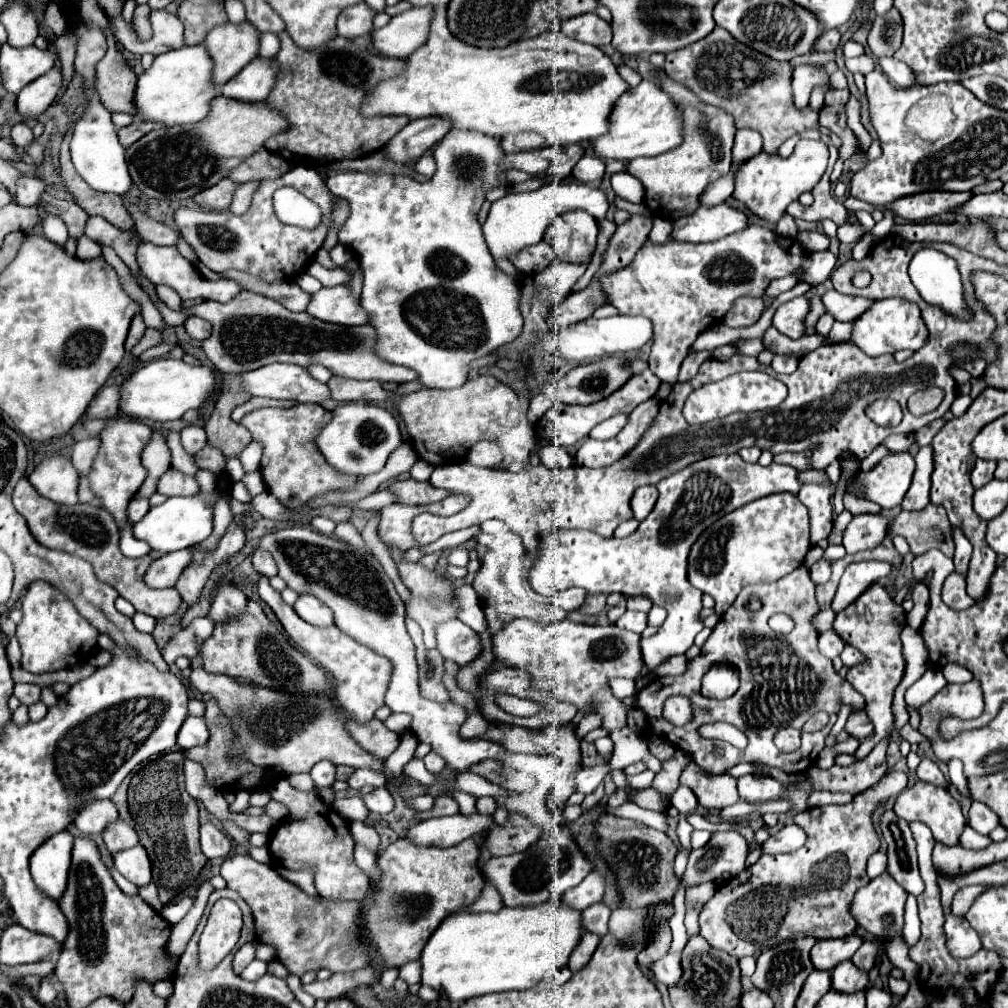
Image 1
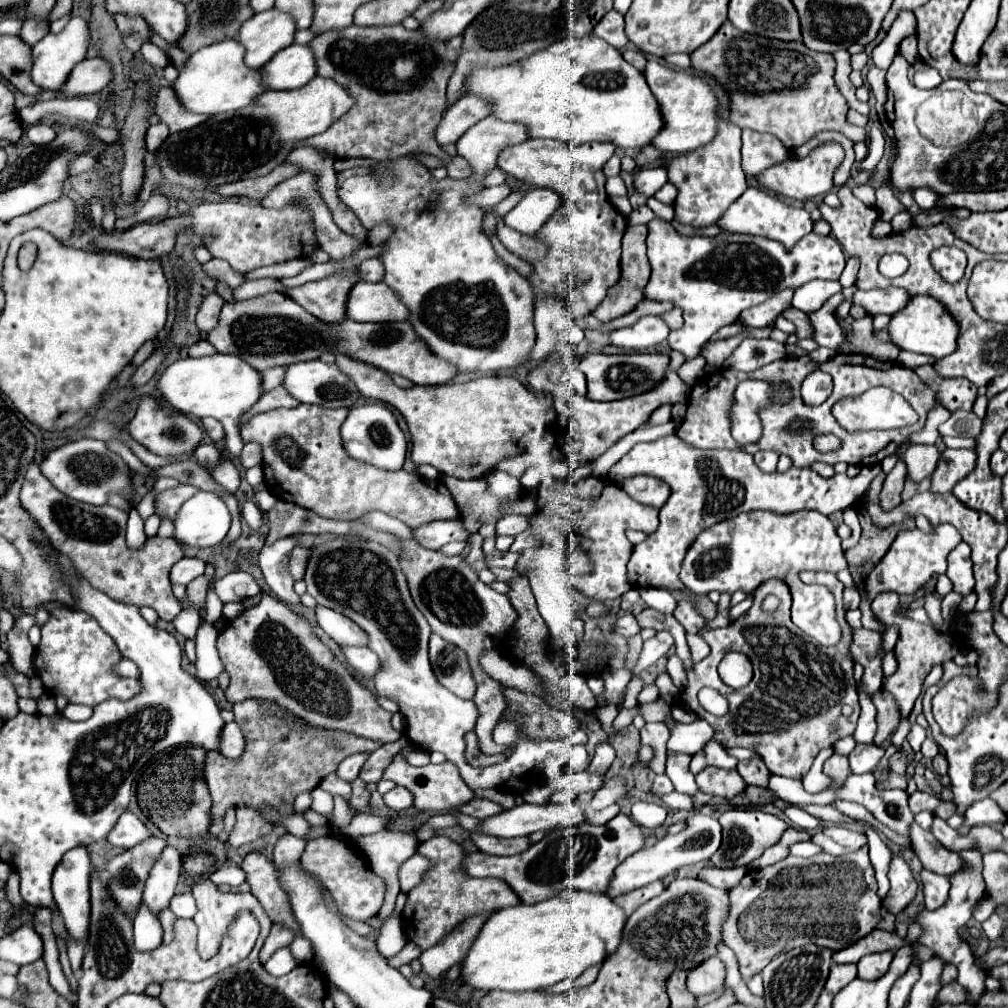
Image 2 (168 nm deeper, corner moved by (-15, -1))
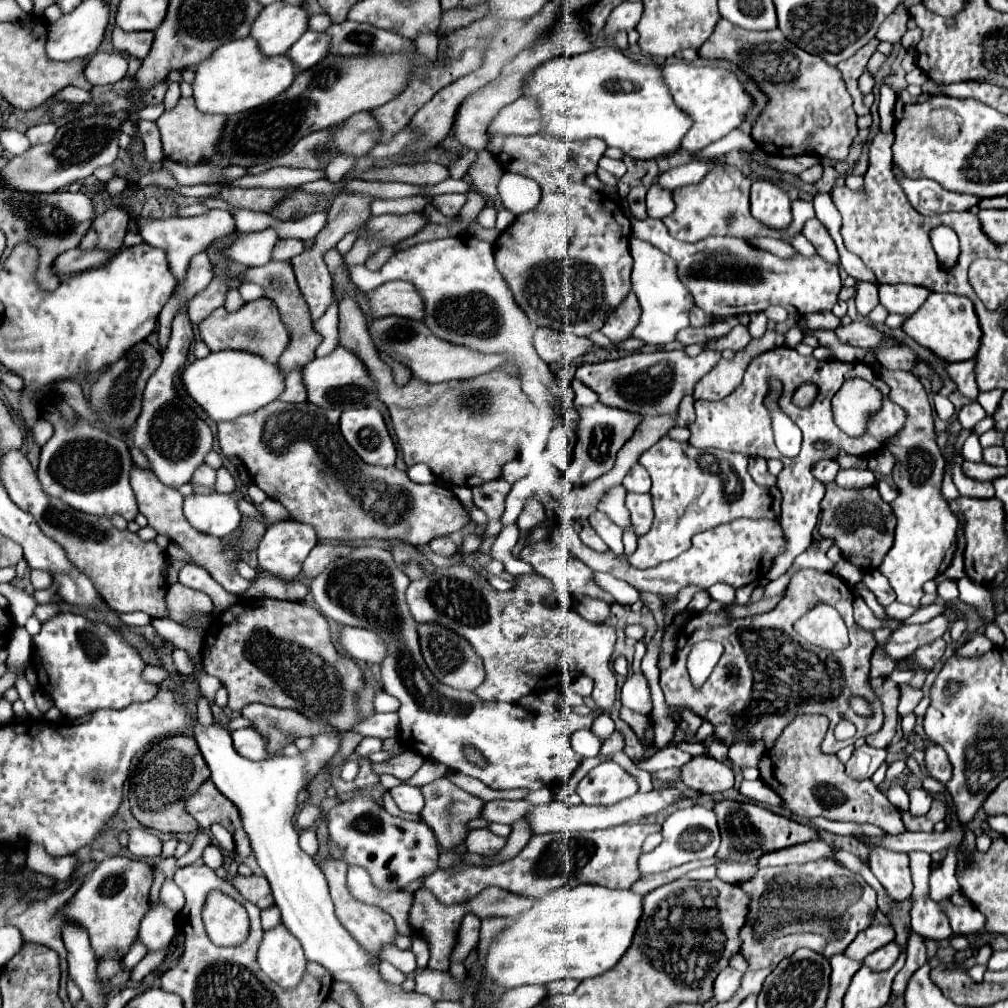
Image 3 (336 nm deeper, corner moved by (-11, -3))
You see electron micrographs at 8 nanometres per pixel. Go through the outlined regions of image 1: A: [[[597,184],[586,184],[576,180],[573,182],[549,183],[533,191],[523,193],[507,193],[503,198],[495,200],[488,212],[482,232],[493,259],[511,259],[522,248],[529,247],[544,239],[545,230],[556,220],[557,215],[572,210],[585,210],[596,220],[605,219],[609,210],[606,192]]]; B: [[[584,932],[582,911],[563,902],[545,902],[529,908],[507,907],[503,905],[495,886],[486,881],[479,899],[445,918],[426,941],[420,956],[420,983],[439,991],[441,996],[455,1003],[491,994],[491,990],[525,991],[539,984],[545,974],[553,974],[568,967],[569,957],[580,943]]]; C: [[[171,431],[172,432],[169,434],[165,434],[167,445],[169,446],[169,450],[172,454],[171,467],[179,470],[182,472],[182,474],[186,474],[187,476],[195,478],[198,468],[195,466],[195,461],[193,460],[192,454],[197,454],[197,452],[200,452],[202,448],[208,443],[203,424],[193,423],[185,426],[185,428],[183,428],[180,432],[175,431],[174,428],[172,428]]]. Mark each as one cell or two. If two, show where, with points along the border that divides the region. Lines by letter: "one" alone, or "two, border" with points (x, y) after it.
A: one
B: two, border (504, 906), (492, 912), (458, 913)
C: two, border (180, 432), (180, 443), (191, 455)

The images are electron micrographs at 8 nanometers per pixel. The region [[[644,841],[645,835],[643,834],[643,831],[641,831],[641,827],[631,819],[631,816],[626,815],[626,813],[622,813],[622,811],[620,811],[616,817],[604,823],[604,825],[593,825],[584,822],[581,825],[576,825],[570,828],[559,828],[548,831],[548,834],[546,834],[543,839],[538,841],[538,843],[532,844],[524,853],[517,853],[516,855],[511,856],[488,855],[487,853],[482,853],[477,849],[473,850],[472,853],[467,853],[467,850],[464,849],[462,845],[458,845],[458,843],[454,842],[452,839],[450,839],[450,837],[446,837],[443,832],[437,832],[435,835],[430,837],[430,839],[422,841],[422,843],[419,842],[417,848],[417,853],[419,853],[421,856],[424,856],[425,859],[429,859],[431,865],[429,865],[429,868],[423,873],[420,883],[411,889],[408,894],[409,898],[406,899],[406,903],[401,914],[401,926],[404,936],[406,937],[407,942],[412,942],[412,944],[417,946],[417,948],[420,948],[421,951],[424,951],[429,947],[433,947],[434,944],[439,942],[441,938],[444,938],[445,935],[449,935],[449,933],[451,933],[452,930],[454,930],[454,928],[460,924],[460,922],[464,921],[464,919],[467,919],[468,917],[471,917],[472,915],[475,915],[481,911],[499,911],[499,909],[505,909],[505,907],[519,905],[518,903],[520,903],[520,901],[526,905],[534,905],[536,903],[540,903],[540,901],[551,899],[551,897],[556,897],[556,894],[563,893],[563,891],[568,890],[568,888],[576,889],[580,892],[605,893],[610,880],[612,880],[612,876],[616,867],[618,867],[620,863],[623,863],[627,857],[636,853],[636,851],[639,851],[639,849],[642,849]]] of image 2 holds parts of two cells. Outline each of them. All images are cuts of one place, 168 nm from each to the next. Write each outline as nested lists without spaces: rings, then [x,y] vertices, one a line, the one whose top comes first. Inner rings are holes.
[[[620,811],[604,825],[584,822],[570,828],[548,831],[524,853],[496,856],[473,850],[463,863],[466,874],[477,878],[495,878],[509,885],[520,901],[534,905],[568,888],[580,892],[605,893],[614,871],[627,857],[643,848],[645,835],[631,816]]]
[[[443,832],[419,842],[417,853],[429,859],[431,865],[423,873],[420,883],[408,894],[401,914],[401,926],[407,942],[412,942],[421,951],[433,947],[460,922],[478,912],[495,912],[520,903],[519,897],[504,881],[467,875],[463,863],[469,853]]]

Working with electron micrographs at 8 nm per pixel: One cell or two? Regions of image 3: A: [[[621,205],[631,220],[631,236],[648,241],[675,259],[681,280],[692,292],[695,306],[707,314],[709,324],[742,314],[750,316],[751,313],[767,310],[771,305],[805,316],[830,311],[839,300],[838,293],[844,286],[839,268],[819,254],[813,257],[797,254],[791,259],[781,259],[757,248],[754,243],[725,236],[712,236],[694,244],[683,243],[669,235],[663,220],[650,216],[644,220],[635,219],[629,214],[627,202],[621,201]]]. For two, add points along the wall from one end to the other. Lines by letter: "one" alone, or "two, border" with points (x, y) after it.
A: one

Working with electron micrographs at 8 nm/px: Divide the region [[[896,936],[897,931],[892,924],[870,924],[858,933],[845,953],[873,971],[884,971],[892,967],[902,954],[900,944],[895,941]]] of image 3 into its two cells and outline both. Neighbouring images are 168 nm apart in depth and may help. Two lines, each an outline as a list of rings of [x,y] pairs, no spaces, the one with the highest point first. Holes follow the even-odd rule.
[[[870,924],[867,929],[863,929],[854,938],[854,941],[848,945],[845,953],[851,956],[855,961],[863,962],[867,959],[867,955],[871,955],[877,949],[881,949],[884,945],[888,945],[891,941],[895,941],[897,931],[892,924]]]
[[[891,941],[891,943],[884,945],[881,949],[877,949],[871,955],[867,955],[867,959],[863,961],[863,964],[871,967],[873,971],[884,971],[892,967],[901,954],[900,944],[896,943],[896,941]]]

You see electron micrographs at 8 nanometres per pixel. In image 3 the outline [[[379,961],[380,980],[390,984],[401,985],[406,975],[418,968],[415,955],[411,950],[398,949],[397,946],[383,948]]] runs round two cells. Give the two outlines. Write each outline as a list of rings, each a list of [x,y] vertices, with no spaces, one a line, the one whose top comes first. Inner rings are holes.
[[[386,946],[381,950],[379,961],[386,960],[404,974],[409,974],[418,968],[416,958],[411,950],[398,949],[397,946]]]
[[[381,960],[379,962],[378,971],[381,982],[401,985],[406,978],[406,974],[396,969],[394,965],[388,963],[386,960]]]

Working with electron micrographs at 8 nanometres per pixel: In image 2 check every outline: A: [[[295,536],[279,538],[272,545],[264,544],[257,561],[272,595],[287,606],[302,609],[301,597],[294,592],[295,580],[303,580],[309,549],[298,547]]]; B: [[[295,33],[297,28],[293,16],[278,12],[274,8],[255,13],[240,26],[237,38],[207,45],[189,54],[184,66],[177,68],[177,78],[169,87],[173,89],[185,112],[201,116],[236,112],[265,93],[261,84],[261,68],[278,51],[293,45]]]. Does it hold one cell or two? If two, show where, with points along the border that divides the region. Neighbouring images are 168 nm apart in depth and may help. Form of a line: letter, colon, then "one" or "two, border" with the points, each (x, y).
A: two, border (296, 546), (291, 550), (287, 560), (288, 571), (295, 579)
B: two, border (237, 38), (244, 49), (243, 62), (252, 69), (260, 70)

